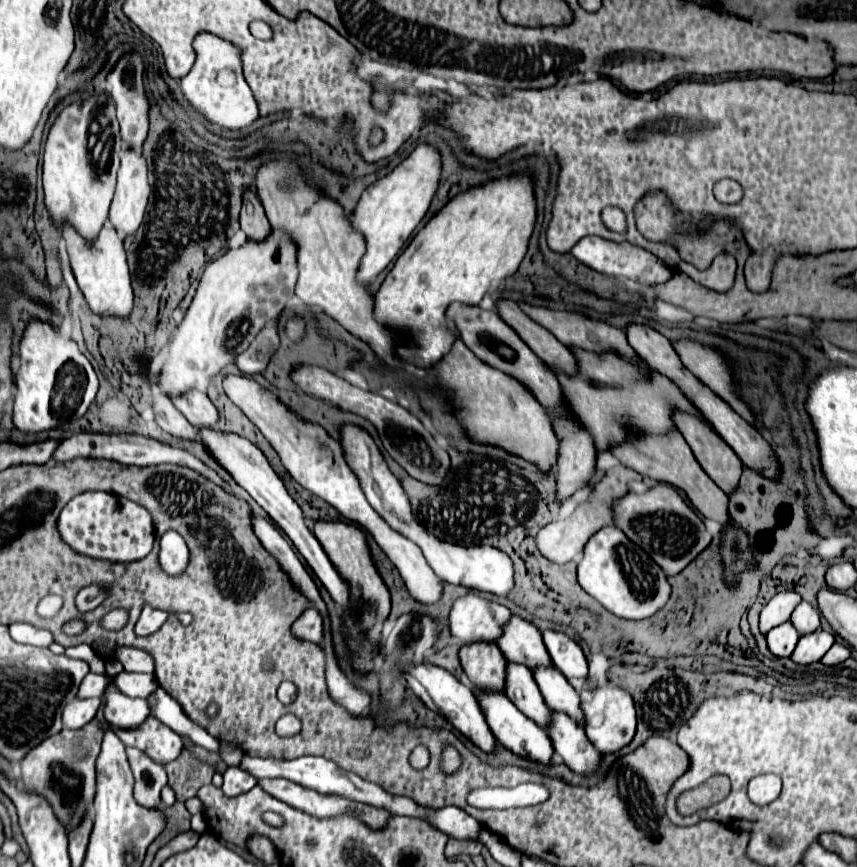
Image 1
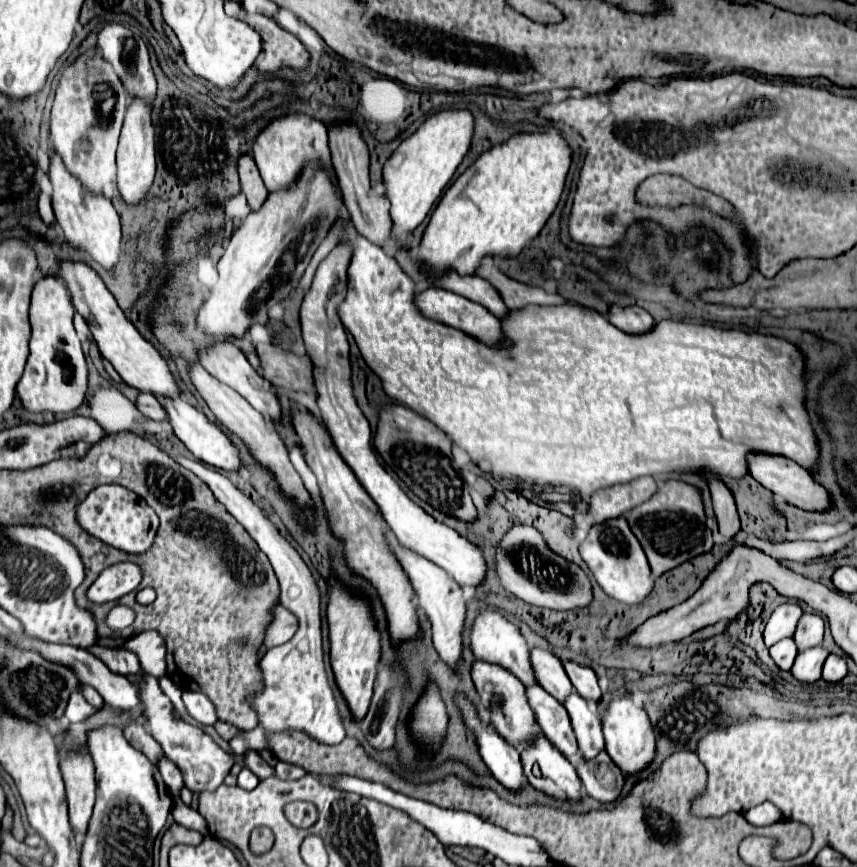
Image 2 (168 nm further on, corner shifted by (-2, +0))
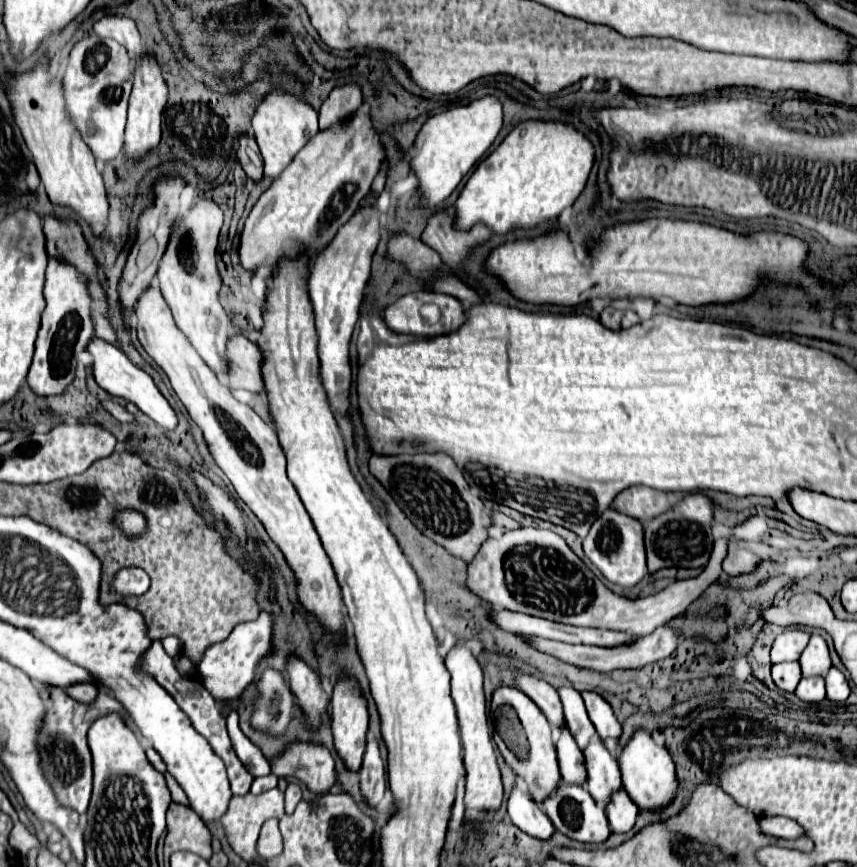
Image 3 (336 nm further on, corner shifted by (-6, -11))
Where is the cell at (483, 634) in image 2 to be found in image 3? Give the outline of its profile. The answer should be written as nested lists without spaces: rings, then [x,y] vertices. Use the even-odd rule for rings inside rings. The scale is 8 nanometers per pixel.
[[[518,673],[516,677],[520,689],[540,707],[540,711],[546,715],[546,719],[550,721],[550,725],[554,729],[564,729],[566,719],[564,719],[564,711],[562,711],[562,703],[560,703],[560,695],[558,691],[548,685],[544,679],[538,679],[534,675],[524,675]]]

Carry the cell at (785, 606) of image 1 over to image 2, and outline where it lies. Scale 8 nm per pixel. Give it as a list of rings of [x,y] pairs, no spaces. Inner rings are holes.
[[[796,602],[780,604],[772,612],[770,620],[766,622],[766,628],[764,628],[764,642],[766,642],[766,646],[772,646],[772,644],[776,644],[782,638],[792,636],[800,616],[802,616],[802,608]]]

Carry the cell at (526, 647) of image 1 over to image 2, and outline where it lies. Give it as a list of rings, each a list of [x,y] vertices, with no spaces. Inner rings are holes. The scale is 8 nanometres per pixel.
[[[530,648],[530,666],[536,682],[558,702],[564,702],[564,696],[574,690],[570,678],[562,668],[562,662],[550,650]]]

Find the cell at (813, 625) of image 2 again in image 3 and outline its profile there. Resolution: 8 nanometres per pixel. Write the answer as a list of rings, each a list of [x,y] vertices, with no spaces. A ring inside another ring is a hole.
[[[820,635],[810,637],[810,643],[800,657],[800,665],[804,677],[826,677],[832,667],[832,661],[828,655],[828,645]]]

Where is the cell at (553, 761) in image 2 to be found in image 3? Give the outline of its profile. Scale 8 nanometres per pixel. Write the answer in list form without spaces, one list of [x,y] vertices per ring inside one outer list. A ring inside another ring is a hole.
[[[560,783],[556,793],[550,795],[548,801],[544,801],[544,813],[550,817],[556,831],[560,831],[562,835],[566,835],[578,843],[602,843],[612,833],[604,807],[600,807],[596,801],[592,801],[592,797],[588,795],[588,791],[582,785]]]

